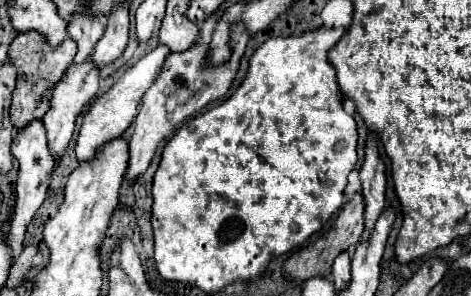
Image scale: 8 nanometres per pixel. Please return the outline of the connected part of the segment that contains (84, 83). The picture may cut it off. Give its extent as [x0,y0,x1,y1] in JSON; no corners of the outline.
[44,59,98,161]

